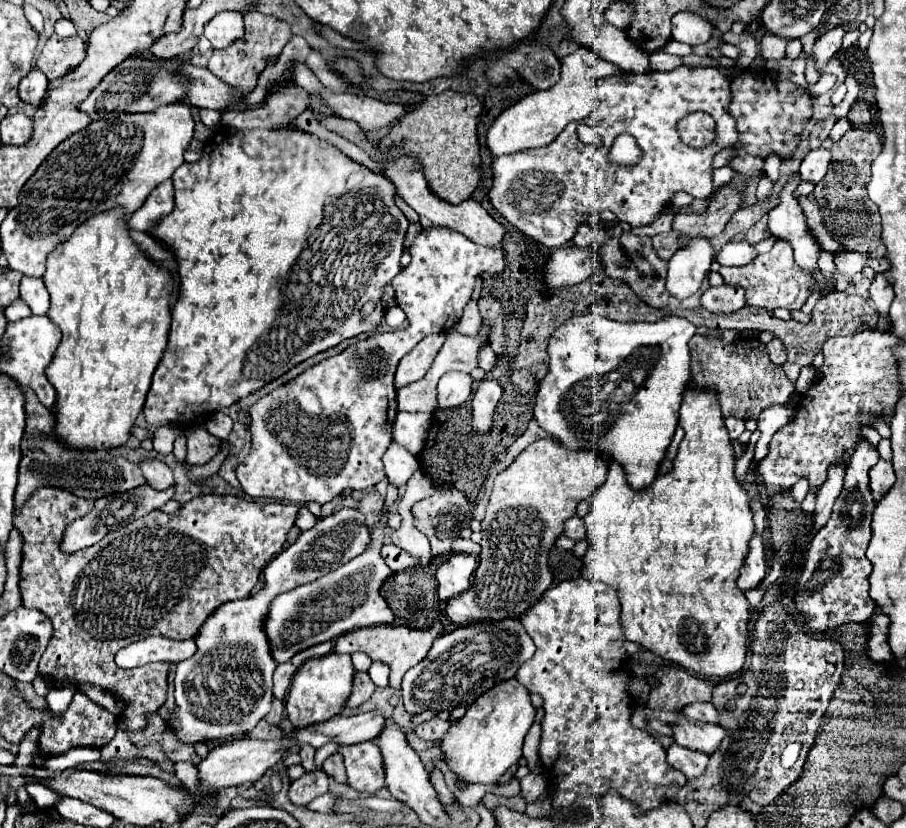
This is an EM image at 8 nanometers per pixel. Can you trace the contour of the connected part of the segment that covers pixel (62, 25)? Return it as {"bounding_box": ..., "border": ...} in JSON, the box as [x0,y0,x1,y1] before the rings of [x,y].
{"bounding_box":[55,17,75,37],"border":[[[61,17],[61,19],[55,23],[55,33],[61,35],[61,37],[71,37],[71,35],[75,35],[75,27],[73,27],[71,19]]]}

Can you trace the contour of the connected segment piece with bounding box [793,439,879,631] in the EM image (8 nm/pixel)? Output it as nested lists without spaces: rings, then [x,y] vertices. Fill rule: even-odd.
[[[859,439],[855,451],[845,469],[845,485],[841,497],[833,505],[831,519],[813,537],[805,553],[803,573],[795,585],[795,607],[803,615],[811,629],[825,631],[827,627],[839,627],[843,623],[861,623],[873,615],[875,603],[869,597],[869,573],[871,563],[865,557],[871,539],[871,517],[875,501],[869,489],[869,469],[879,461],[877,447],[869,439]]]

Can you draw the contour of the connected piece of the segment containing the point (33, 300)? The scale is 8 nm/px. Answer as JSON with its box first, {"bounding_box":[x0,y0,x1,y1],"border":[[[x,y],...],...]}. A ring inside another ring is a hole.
{"bounding_box":[21,277,49,315],"border":[[[23,277],[21,279],[21,299],[31,307],[33,315],[47,315],[49,293],[41,277]]]}

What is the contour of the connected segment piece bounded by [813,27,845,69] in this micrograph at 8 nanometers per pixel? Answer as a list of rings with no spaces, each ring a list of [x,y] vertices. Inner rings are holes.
[[[835,27],[831,31],[825,31],[813,45],[813,55],[817,59],[817,69],[821,69],[839,49],[841,49],[841,39],[845,31],[843,27]]]

